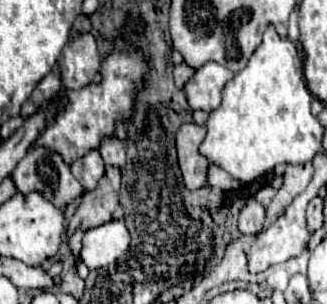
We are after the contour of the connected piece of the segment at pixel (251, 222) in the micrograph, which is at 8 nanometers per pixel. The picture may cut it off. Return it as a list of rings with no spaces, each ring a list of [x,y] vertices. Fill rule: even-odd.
[[[248,197],[242,211],[240,211],[240,233],[252,233],[256,235],[262,229],[264,223],[264,207],[254,197]]]

